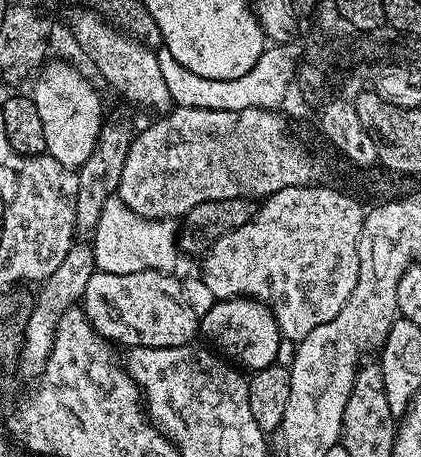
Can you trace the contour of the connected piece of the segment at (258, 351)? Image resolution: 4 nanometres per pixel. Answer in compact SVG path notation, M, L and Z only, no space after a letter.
M250 298L216 299L211 305L213 305L212 308L201 316L201 332L224 352L224 354L222 353L224 357L232 356L232 358L227 358L234 361L236 365L244 364L244 366L239 366L244 369L251 368L250 370L267 368L280 359L281 333L279 327L273 314L259 300Z

